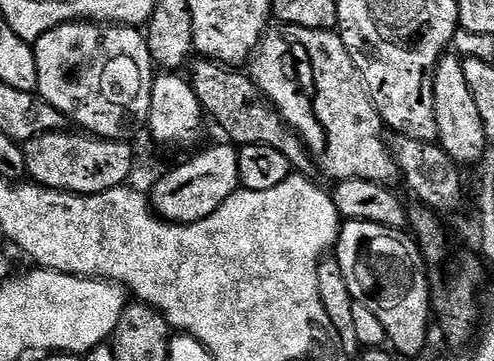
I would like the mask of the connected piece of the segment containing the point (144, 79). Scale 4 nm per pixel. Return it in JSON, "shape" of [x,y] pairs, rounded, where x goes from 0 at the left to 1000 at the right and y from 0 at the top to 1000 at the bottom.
{"shape":[[[196,61],[123,66],[67,114],[77,208],[75,263],[128,310],[136,335],[150,332],[168,368],[211,388],[261,391],[304,341],[308,238],[316,208],[312,163],[296,125],[294,97],[271,72],[217,72]]]}

